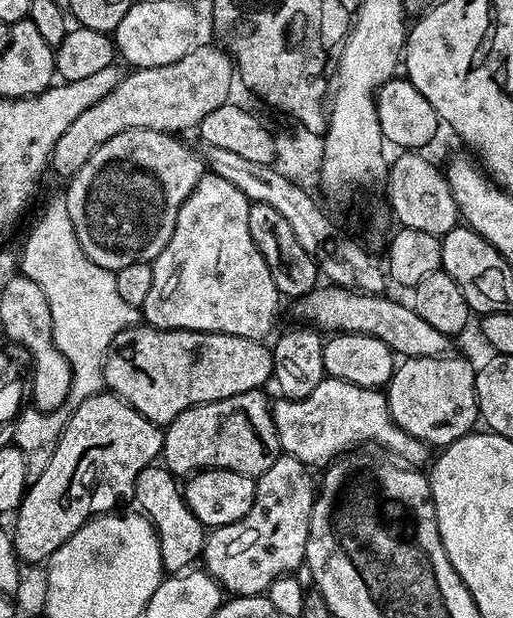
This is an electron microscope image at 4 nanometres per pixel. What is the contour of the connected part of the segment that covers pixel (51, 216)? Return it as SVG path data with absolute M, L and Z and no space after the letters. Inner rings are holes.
M66 196L48 199L43 218L27 233L23 257L21 253L17 265L22 276L33 279L33 283L45 291L55 346L71 368L71 386L66 404L74 407L104 392L103 368L107 353L121 331L140 324L141 313L121 299L114 272L97 267L97 263L85 255L69 219Z

